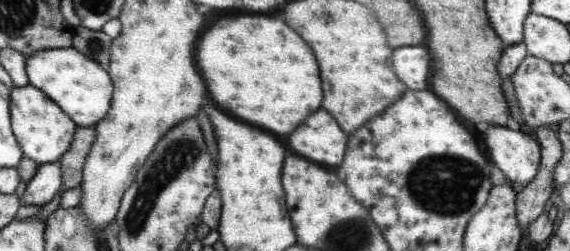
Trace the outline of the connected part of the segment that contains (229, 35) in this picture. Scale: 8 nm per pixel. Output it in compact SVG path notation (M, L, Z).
M241 16L219 20L197 44L197 66L217 106L275 134L291 134L305 116L321 106L319 68L311 48L275 18Z

